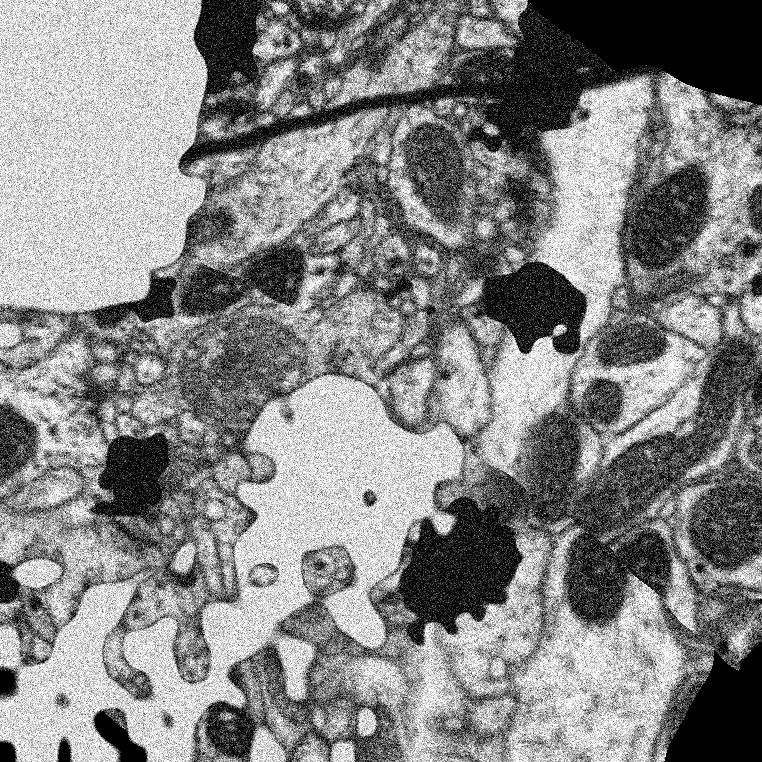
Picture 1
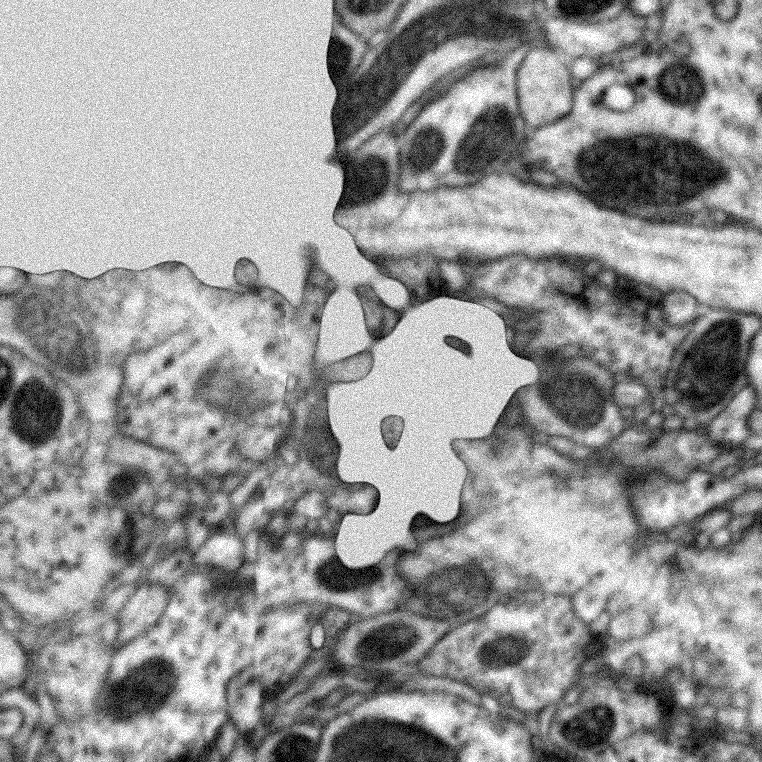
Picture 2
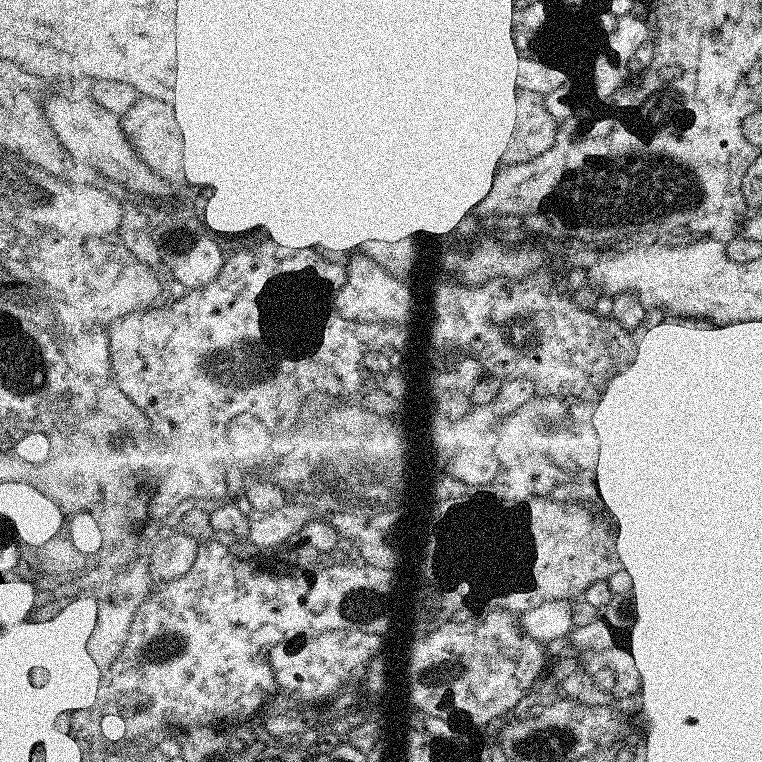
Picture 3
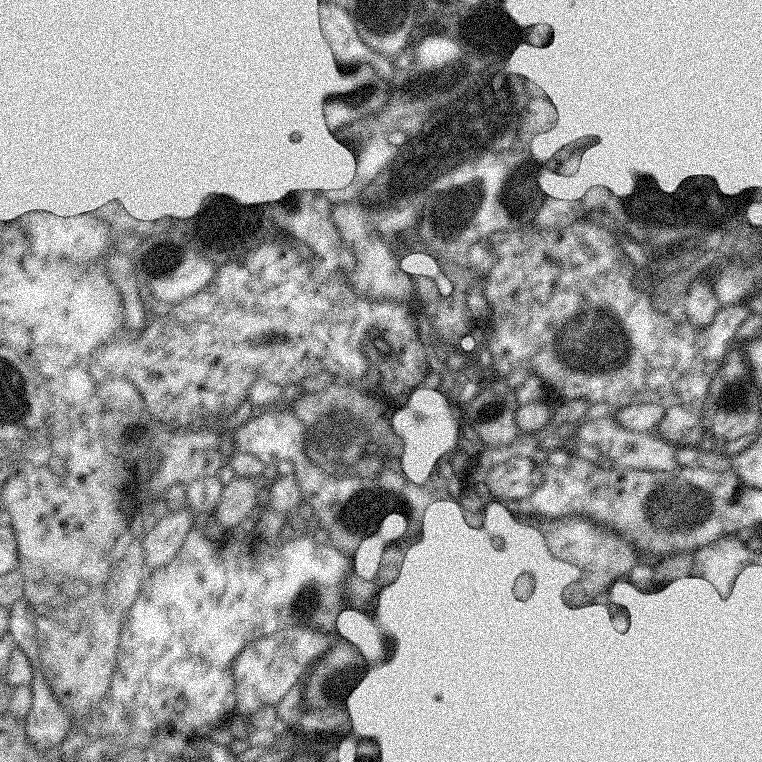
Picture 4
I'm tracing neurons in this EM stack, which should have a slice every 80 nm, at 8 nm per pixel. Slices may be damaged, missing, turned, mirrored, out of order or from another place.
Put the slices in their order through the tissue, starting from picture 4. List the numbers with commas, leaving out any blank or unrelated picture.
4, 3, 2, 1

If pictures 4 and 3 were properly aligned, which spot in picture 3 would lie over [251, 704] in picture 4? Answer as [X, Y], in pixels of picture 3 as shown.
[304, 690]

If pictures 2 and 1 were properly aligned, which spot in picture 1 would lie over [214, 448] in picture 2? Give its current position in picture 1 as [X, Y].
[221, 507]

